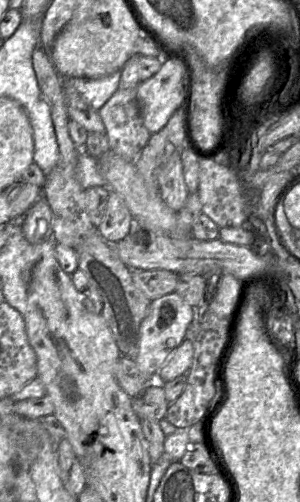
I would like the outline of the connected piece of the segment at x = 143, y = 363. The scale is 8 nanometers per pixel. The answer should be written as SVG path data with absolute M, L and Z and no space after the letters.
M175 291L151 300L148 312L140 324L139 348L134 358L138 369L149 381L155 381L158 370L186 338L193 319L194 307Z

